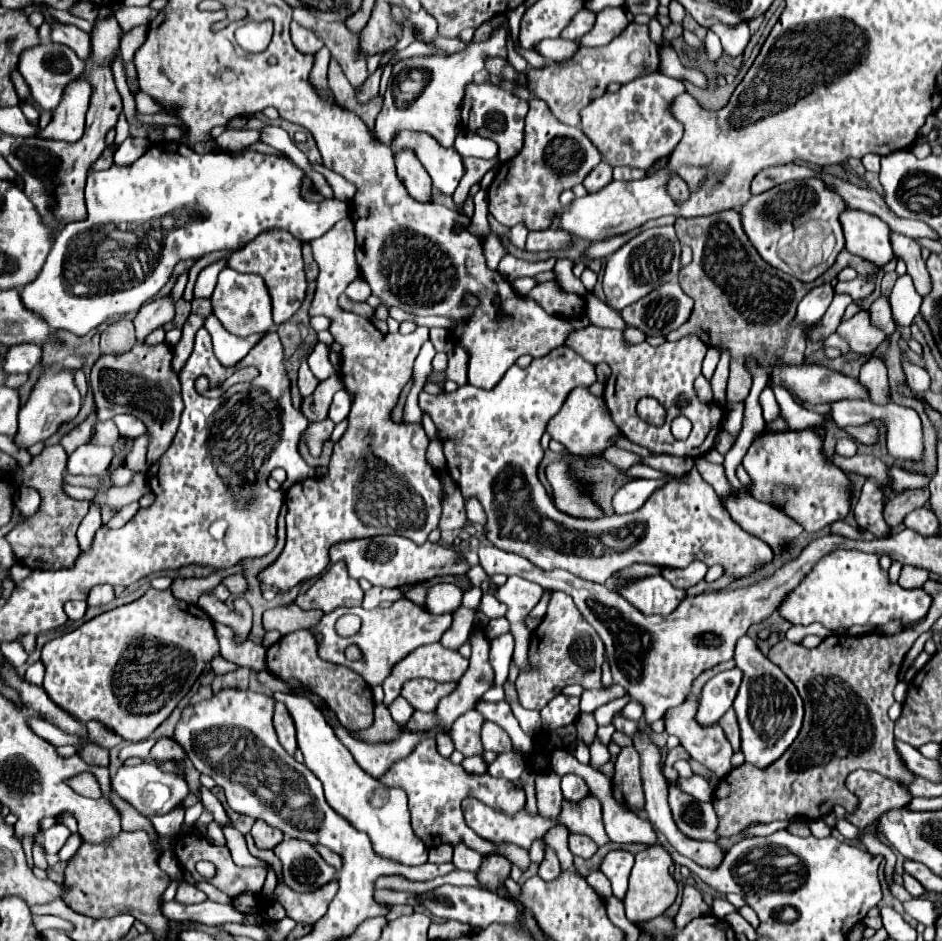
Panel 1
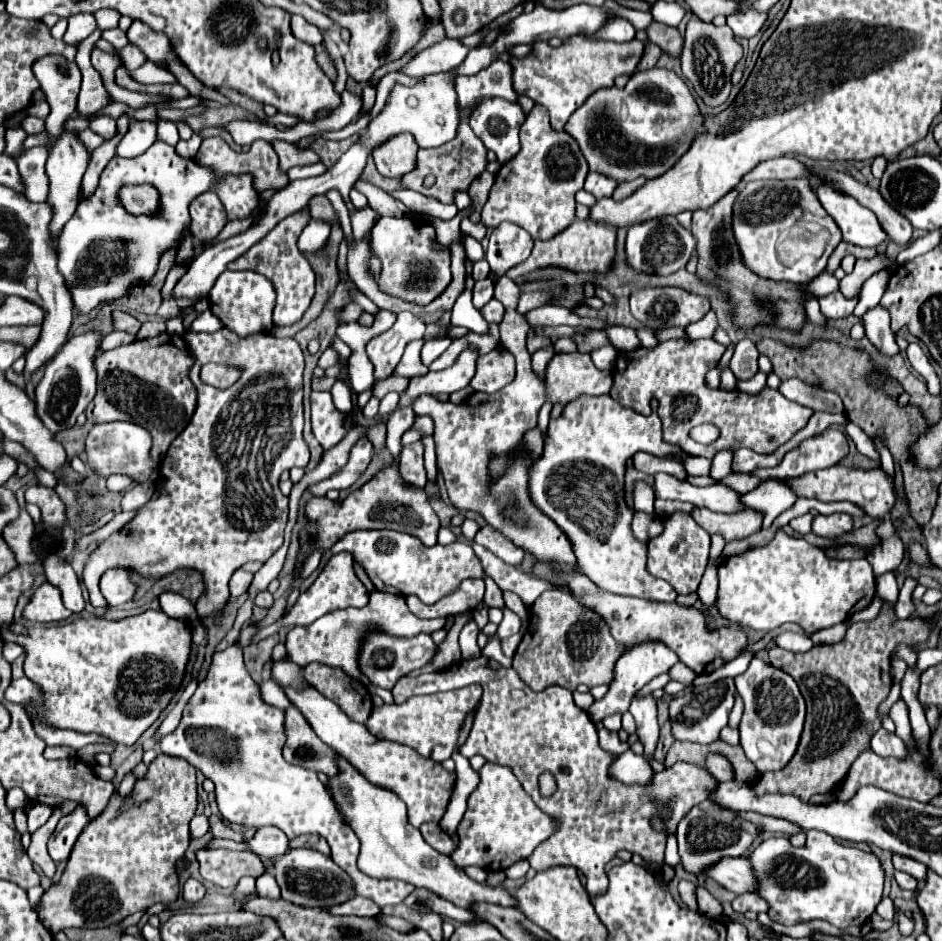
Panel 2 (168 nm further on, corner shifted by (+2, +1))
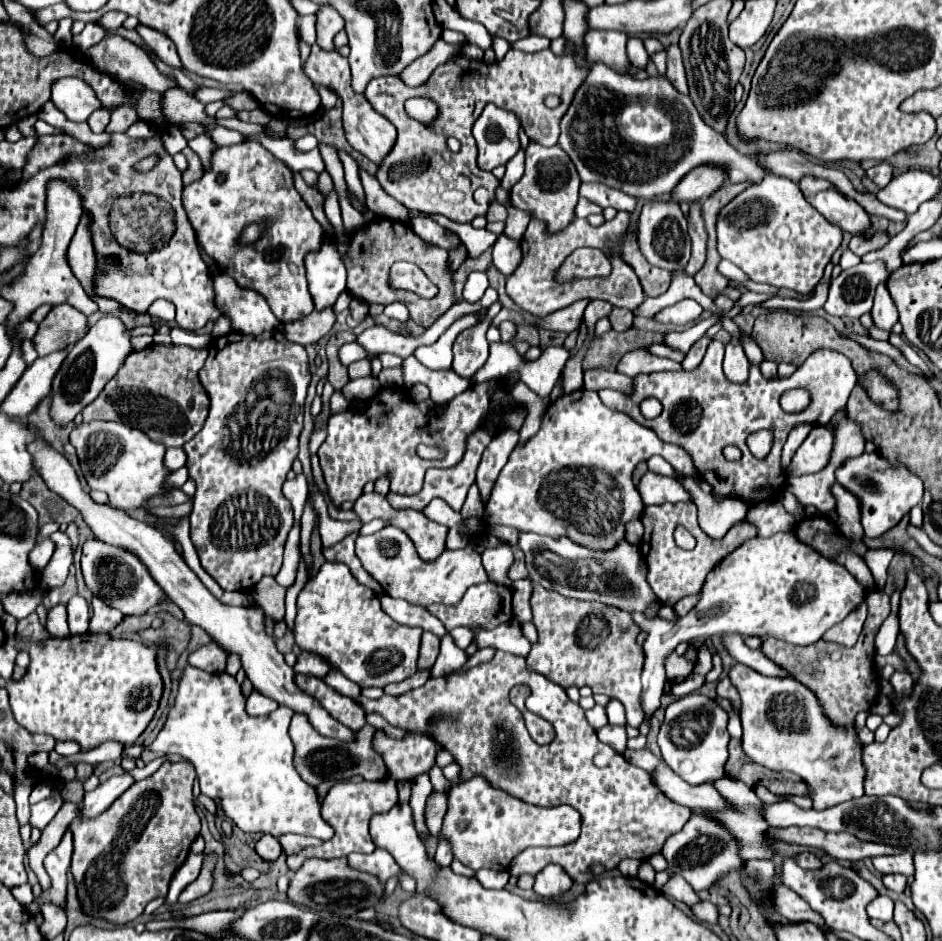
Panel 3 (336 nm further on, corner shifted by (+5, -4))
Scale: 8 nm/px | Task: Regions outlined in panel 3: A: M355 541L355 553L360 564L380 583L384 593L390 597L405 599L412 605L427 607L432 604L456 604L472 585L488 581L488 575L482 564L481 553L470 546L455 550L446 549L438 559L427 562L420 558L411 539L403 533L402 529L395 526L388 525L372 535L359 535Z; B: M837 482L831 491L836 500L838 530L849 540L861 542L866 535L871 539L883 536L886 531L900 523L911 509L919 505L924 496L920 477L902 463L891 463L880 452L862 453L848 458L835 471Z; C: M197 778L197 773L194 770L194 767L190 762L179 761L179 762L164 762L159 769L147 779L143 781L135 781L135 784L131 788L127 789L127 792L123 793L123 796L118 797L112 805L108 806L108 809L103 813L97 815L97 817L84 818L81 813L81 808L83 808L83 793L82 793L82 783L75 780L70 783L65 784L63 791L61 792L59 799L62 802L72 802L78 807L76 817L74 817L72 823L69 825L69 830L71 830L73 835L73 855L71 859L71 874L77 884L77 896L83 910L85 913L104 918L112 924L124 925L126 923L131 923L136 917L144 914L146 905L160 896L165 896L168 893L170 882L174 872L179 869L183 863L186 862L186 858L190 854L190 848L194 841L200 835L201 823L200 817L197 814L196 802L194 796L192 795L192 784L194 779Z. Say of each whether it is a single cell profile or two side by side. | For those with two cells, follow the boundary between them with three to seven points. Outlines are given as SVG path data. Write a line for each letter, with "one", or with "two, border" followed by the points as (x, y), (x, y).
A: one
B: two, border (837, 483), (841, 484), (857, 501), (859, 505), (859, 521), (865, 534)
C: one

